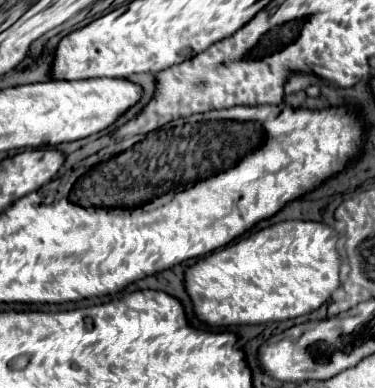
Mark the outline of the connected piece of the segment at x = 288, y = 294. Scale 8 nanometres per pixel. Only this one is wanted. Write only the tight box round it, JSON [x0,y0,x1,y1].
[185,221,341,327]

